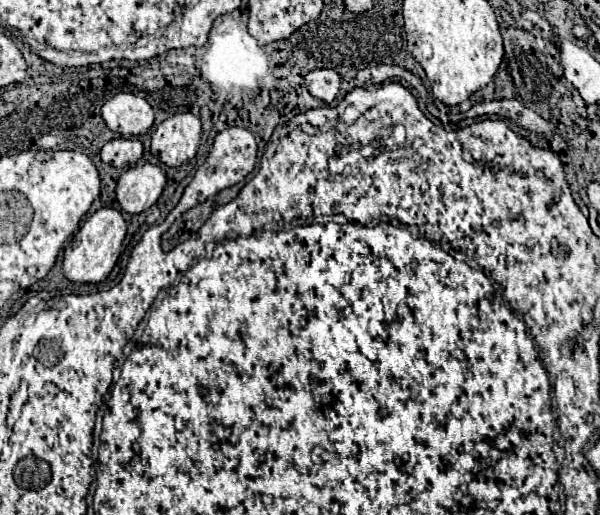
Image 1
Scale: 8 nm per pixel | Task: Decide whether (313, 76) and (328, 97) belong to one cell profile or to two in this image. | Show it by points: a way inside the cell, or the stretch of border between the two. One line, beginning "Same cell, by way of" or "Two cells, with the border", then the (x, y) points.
Same cell, by way of (322, 85)

